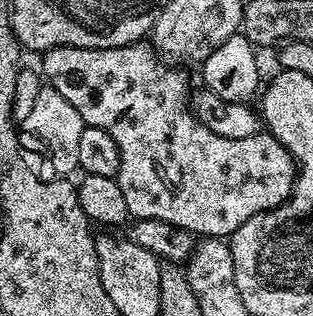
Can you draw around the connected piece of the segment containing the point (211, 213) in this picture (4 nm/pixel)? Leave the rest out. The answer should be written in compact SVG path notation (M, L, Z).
M140 40L138 42L130 42L128 46L101 48L100 50L97 48L85 48L82 50L72 46L55 46L53 49L46 51L42 58L43 68L41 67L41 74L47 82L48 80L51 81L48 82L50 89L61 92L61 96L65 96L65 100L69 100L69 104L73 104L73 108L77 108L77 112L81 112L81 120L84 124L93 128L101 128L105 132L109 132L109 136L113 136L113 140L117 144L117 152L121 152L121 168L118 176L121 184L121 193L125 196L127 213L132 219L152 218L153 220L161 220L165 224L173 224L177 228L188 231L195 236L226 239L234 234L237 228L241 228L241 224L245 224L245 220L249 220L266 210L273 210L290 198L291 189L295 187L297 167L295 159L292 158L286 148L270 132L260 132L241 140L229 140L225 136L217 136L217 132L206 130L195 119L194 113L189 109L187 74L183 71L186 69L177 68L181 70L174 70L176 67L164 61L157 53L155 47L146 41Z

